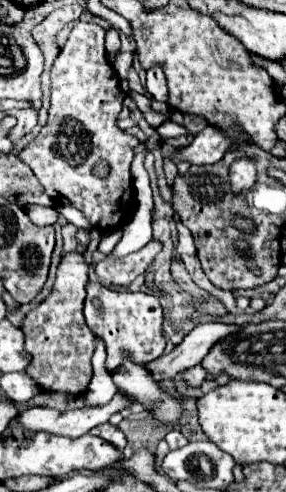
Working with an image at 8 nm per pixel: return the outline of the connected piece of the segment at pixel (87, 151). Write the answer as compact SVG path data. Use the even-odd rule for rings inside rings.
M86 22L76 24L70 32L68 42L50 68L48 122L34 142L18 154L30 164L46 194L56 204L74 206L90 220L90 228L78 228L76 232L76 240L82 246L90 244L94 230L106 234L128 224L136 208L130 162L134 158L132 148L136 148L140 140L116 126L116 114L120 114L124 98L120 78L104 48L104 34L104 28ZM100 160L110 166L104 178L94 174L94 166Z

